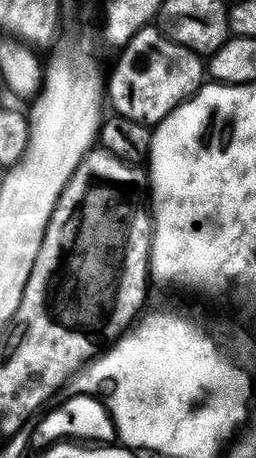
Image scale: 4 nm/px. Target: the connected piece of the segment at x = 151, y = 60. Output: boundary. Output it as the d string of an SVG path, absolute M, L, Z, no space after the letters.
M159 28L139 30L119 51L120 59L107 79L106 94L119 117L155 128L170 112L196 96L206 82L206 62L190 48L165 36Z

